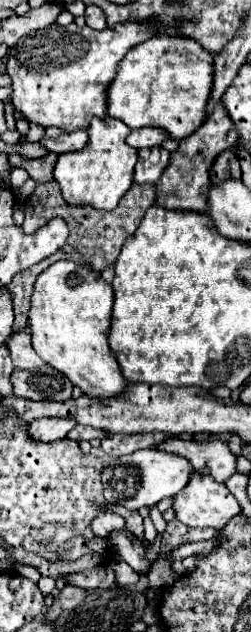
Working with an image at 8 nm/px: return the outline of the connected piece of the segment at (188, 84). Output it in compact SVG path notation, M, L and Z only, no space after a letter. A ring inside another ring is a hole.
M166 35L150 37L148 41L132 47L118 63L116 77L106 89L106 105L108 105L106 111L110 117L124 121L130 129L160 127L166 129L172 135L172 139L178 141L186 139L204 123L206 117L204 111L212 89L212 63L214 59L194 39L166 37Z

